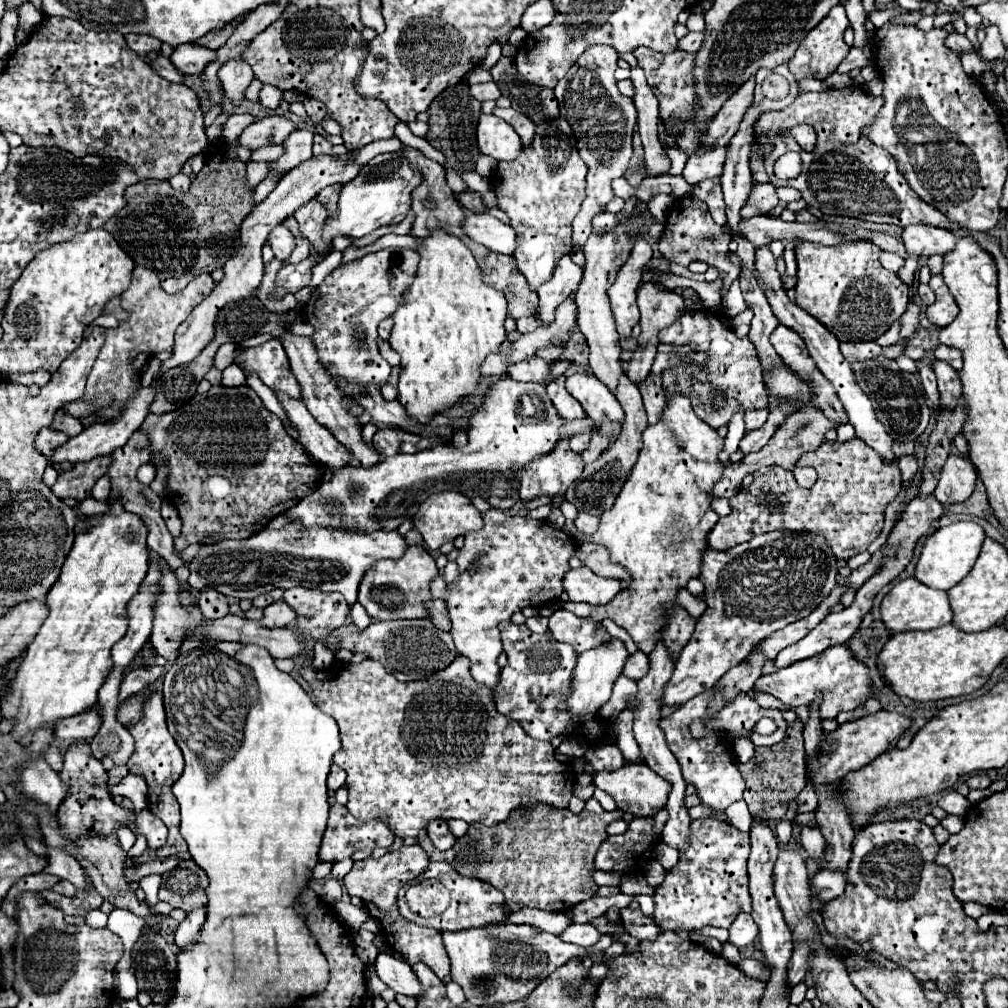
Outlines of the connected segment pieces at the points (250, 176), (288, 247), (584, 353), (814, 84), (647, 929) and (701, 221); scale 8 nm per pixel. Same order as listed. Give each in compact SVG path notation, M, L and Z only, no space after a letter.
M248 162L246 165L246 185L250 189L255 189L267 177L268 172L265 162Z
M278 223L268 235L268 243L270 243L276 259L286 261L294 249L294 235L282 223Z
M574 327L572 335L568 337L568 341L564 343L566 351L560 359L568 359L576 365L586 365L588 363L588 345L586 345L586 339L582 337L582 333L578 331L578 327Z
M813 78L804 79L799 83L799 88L801 91L808 92L821 92L825 91L829 87L826 85L825 81L819 81Z
M622 909L622 927L626 933L630 933L632 937L640 939L640 941L652 941L658 937L660 929L658 925L654 925L652 917L642 915L642 911L634 911L634 909Z
M694 199L694 207L684 207L678 211L678 219L674 217L672 221L666 221L666 229L664 229L664 237L658 245L660 253L672 261L672 263L680 263L680 265L688 265L690 261L706 261L708 265L716 267L720 271L720 275L724 275L724 289L722 293L728 291L730 283L740 275L740 267L736 267L734 263L730 263L726 259L728 253L728 245L732 241L730 233L724 231L722 225L716 225L712 215L706 209L706 203L700 199Z

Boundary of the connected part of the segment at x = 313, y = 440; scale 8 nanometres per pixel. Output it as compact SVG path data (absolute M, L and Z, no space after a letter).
M278 391L274 393L280 405L284 407L288 421L292 423L292 429L298 433L298 441L318 463L328 465L332 471L348 465L350 457L346 447L338 443L336 437L324 425L318 425L318 421L310 417L310 411L300 399L286 397L286 393L278 393Z

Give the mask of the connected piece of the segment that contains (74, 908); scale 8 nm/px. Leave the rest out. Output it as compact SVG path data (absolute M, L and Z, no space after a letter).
M88 883L86 889L78 889L74 897L66 897L66 895L54 893L52 889L42 891L42 897L46 901L50 901L52 905L56 905L58 909L62 909L64 913L68 913L68 915L80 915L80 917L86 917L86 913L90 913L94 909L100 909L100 905L104 901L96 893L96 889L94 889L92 883Z

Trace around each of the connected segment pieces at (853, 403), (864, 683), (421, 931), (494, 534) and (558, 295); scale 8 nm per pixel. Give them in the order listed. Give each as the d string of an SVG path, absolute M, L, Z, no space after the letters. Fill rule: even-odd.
M760 247L760 249L756 249L756 251L758 251L758 253L756 253L756 255L758 255L758 257L756 257L756 271L760 273L760 277L764 279L764 283L766 283L766 287L768 287L766 297L768 297L768 303L770 303L774 315L778 317L780 323L784 323L784 325L788 325L790 329L794 329L794 331L806 341L806 347L808 347L810 357L816 361L816 365L818 365L818 369L822 371L822 375L834 385L834 389L836 389L836 393L838 393L838 399L842 401L842 405L844 405L844 409L846 409L848 421L850 421L850 425L856 429L856 435L858 435L868 447L872 447L880 457L884 457L886 463L896 461L896 455L894 455L894 451L892 451L892 443L894 443L894 441L892 441L890 435L886 433L884 425L878 421L878 417L876 417L876 413L874 413L874 407L872 407L872 401L870 401L870 397L866 397L866 393L860 389L860 385L858 385L858 381L856 381L856 377L854 377L854 371L852 371L850 363L842 357L842 353L840 353L840 349L838 349L838 339L834 337L834 333L828 333L828 329L826 329L820 321L816 321L814 317L810 317L810 315L808 315L804 309L800 309L798 305L790 303L786 291L782 289L782 281L780 281L780 275L778 275L778 271L776 271L776 263L774 263L774 257L772 257L770 249L768 249L768 247Z
M832 645L830 649L796 661L794 665L786 669L778 669L776 673L762 675L754 689L766 691L780 699L786 707L800 707L810 705L818 697L822 697L820 703L820 719L836 719L840 711L852 711L858 705L862 705L868 697L872 697L872 679L868 675L868 667L858 661L848 645Z
M412 845L412 847L402 847L398 851L390 851L380 859L364 859L364 861L356 861L354 867L350 869L350 873L344 877L344 887L348 891L348 895L356 895L364 901L368 913L372 919L376 919L382 925L382 935L384 941L398 951L404 961L408 965L414 963L426 963L444 983L450 981L450 959L448 953L444 949L442 937L436 929L428 929L428 927L420 927L414 925L410 921L406 921L400 913L398 913L397 896L398 889L402 887L404 881L418 877L420 873L426 871L428 867L428 855L420 845Z
M490 507L486 513L482 513L484 527L480 531L466 533L464 547L458 553L458 569L460 577L458 581L448 583L446 587L446 607L448 617L452 623L452 639L460 655L470 659L470 673L472 677L486 685L488 689L496 691L500 681L500 665L498 657L502 653L500 643L500 631L498 623L510 621L510 617L516 611L522 611L524 607L544 607L546 603L558 603L564 589L562 589L562 577L566 571L570 571L568 559L576 553L576 545L572 543L572 537L566 535L562 529L550 525L548 521L536 521L530 517L510 517L502 509Z
M564 255L558 261L554 277L538 289L538 297L540 297L540 321L550 323L554 319L556 307L568 295L572 295L578 289L580 281L582 281L582 267L578 267L570 259L570 255Z

